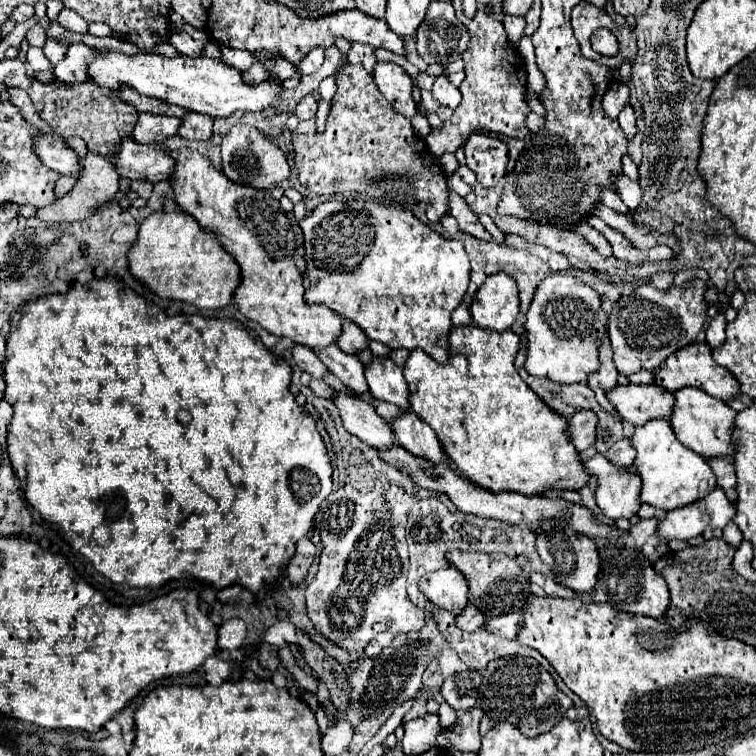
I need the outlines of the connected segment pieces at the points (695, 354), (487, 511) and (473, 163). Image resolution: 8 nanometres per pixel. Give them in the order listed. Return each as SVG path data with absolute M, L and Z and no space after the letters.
M694 341L690 345L686 345L686 349L678 349L678 353L672 353L654 373L654 383L664 387L666 391L676 391L682 389L686 385L690 387L698 387L704 389L708 395L716 397L716 399L730 399L730 397L738 397L738 381L734 381L734 377L730 375L730 371L718 363L714 363L710 347L706 343Z
M394 443L390 449L382 451L382 457L386 459L388 465L404 471L414 483L418 483L424 489L432 489L438 493L444 493L450 497L450 501L456 505L456 509L464 511L464 513L472 513L478 517L492 517L492 519L502 519L506 523L514 523L514 525L524 525L528 529L538 529L542 517L562 517L574 531L578 533L586 533L590 537L594 537L596 541L600 539L620 539L626 533L616 529L616 527L606 527L604 523L600 523L590 509L586 507L578 507L572 503L566 503L564 499L544 499L544 497L526 497L522 493L490 493L488 489L482 489L474 483L470 483L468 479L464 479L462 475L456 475L454 469L450 469L448 463L438 463L434 465L432 461L426 461L422 457L414 457L412 453L408 453L404 447L400 447L398 443Z
M472 133L464 145L464 153L466 165L478 175L478 183L484 187L492 187L504 177L508 165L508 147L504 141Z

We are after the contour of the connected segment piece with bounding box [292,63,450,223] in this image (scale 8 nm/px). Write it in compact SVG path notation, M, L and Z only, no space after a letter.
M346 63L344 71L336 77L336 87L338 89L336 95L332 97L330 115L326 119L326 131L316 133L314 119L300 121L300 125L292 131L292 145L294 145L292 159L294 159L294 167L298 169L300 185L322 195L352 191L376 199L388 199L398 205L424 203L428 219L432 223L440 223L440 219L450 213L446 175L442 167L434 161L424 139L418 139L410 119L398 115L392 109L390 101L386 101L386 97L378 91L374 77L368 71L364 71L360 65Z

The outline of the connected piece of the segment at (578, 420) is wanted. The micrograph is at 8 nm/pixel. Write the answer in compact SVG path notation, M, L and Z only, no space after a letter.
M578 411L570 419L570 427L566 429L566 435L570 437L570 441L578 451L584 451L594 445L596 425L598 425L598 417L592 411Z

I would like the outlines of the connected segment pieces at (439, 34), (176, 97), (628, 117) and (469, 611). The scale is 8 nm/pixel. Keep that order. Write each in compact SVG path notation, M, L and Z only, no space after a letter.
M432 1L428 13L418 27L416 47L420 57L430 63L448 65L462 57L470 35L466 27L458 21L452 3Z
M100 49L94 61L88 61L88 77L108 89L130 87L146 97L156 97L168 101L170 105L184 107L188 111L210 115L212 119L228 117L238 109L260 111L272 105L282 93L282 83L278 79L264 81L260 85L246 85L240 79L240 71L218 61L218 59L186 59L186 57L162 57L152 53L118 53L110 49Z
M624 107L622 113L620 113L620 123L622 123L622 131L626 133L628 139L632 139L636 135L636 117L634 117L634 111L632 107Z
M466 605L462 609L460 615L456 615L456 625L462 629L462 631L478 631L482 629L482 621L486 621L486 615L478 609L474 609L472 605Z

